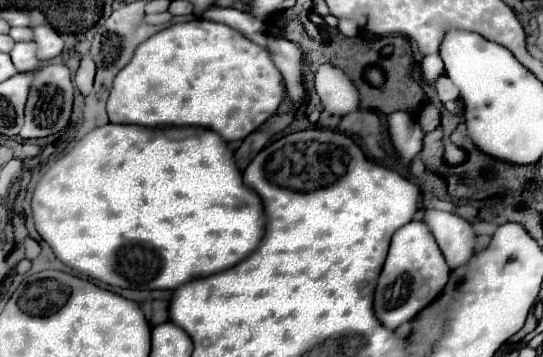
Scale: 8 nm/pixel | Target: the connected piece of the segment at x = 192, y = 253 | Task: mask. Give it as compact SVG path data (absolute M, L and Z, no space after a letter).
M108 123L108 125L96 127L88 135L84 135L70 153L56 159L54 165L40 177L34 189L34 195L32 195L32 215L34 215L36 231L52 247L54 255L64 265L92 279L98 279L102 283L116 285L116 287L130 287L130 289L176 289L176 287L142 287L142 285L182 285L190 279L208 277L218 271L230 269L236 263L244 261L248 253L252 253L264 237L264 213L262 213L262 203L258 195L244 185L242 175L236 169L234 155L228 149L228 145L214 131L206 131L206 129L198 129L196 137L174 141L174 139L168 139L166 135L160 135L140 125Z

